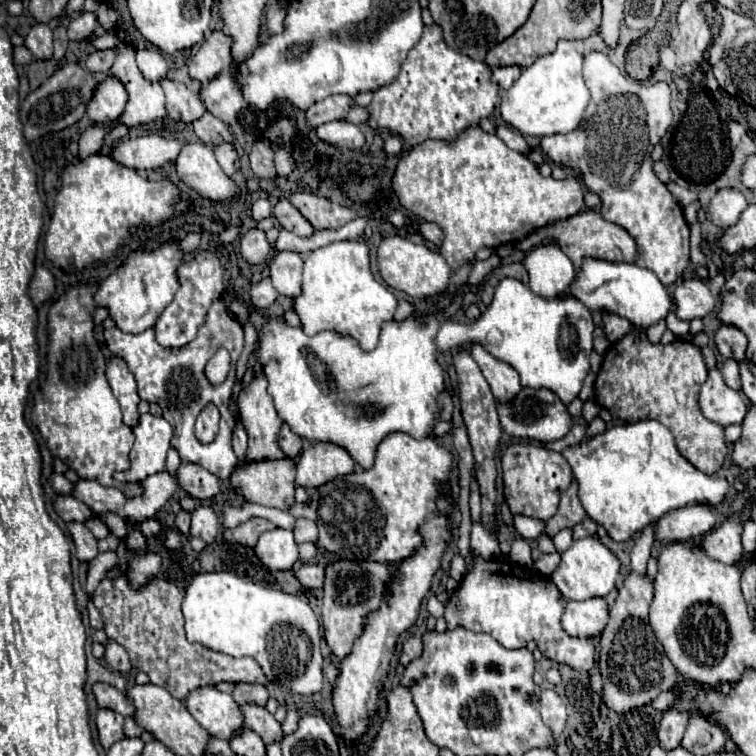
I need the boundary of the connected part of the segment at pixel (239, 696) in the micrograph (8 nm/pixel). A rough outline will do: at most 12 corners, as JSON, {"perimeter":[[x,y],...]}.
{"perimeter":[[236,684],[232,698],[240,704],[264,706],[268,690],[262,684]]}

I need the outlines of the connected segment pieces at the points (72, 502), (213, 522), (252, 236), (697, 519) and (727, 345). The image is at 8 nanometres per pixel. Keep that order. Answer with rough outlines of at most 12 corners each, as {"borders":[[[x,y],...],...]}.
{"borders":[[[58,494],[52,502],[64,522],[84,522],[94,514],[74,496]],[[210,506],[192,512],[192,536],[212,544],[220,532]],[[252,228],[240,236],[240,254],[260,264],[270,254],[266,234]],[[706,504],[676,508],[654,522],[654,540],[670,544],[716,526]],[[720,324],[714,334],[724,358],[746,360],[746,336]]]}

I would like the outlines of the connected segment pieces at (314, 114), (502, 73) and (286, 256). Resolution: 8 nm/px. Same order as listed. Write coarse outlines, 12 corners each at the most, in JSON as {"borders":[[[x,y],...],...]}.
{"borders":[[[328,96],[306,110],[320,126],[342,120],[352,108],[350,96]],[[518,66],[494,68],[492,80],[510,88],[520,76]],[[276,252],[270,278],[290,300],[302,294],[302,264],[296,252]]]}

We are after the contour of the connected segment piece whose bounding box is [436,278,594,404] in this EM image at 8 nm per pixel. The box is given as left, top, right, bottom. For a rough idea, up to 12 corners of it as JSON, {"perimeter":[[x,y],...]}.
{"perimeter":[[504,278],[440,352],[482,344],[522,386],[570,404],[590,370],[594,320]]}

